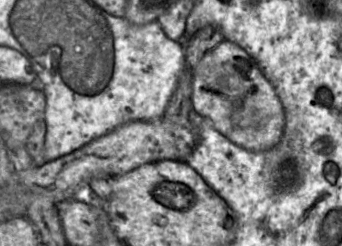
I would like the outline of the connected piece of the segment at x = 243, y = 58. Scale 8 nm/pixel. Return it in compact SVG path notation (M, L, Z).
M222 40L208 51L192 73L193 110L237 146L265 152L283 138L286 125L283 104L253 58L237 44Z

